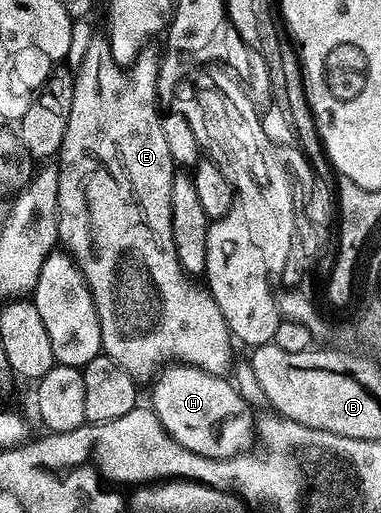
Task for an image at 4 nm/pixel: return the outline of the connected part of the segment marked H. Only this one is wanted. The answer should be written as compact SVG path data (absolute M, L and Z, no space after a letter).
M172 362L154 377L151 386L150 408L185 450L210 460L228 460L252 447L257 436L256 413L227 376L214 376L192 364Z

